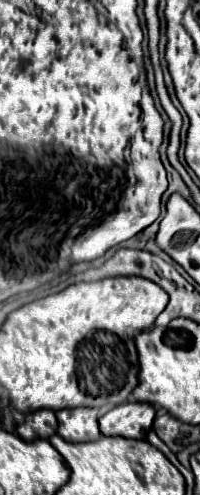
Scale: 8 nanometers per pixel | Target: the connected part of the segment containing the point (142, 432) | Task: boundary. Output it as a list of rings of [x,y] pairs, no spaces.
[[[125,403],[107,411],[99,419],[99,429],[103,435],[125,437],[125,439],[145,439],[153,425],[155,409],[149,403]]]

